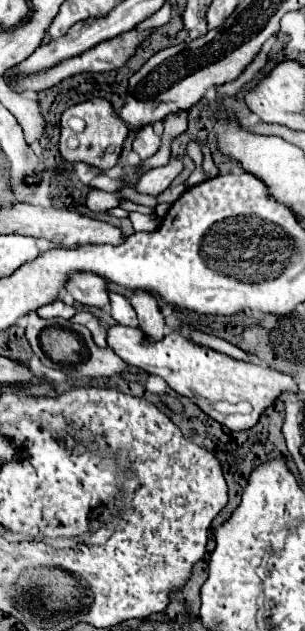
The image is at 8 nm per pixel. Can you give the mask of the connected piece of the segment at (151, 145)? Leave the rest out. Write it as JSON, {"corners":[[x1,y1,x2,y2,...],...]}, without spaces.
{"corners":[[147,125,145,129,141,129,141,131,137,133,133,151,141,157,141,161,145,161,145,159,149,159,151,155,155,155,155,153,157,153,159,145,161,145,161,137,153,131,153,127,151,127,151,125]]}

